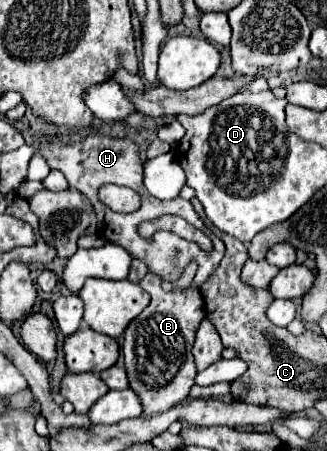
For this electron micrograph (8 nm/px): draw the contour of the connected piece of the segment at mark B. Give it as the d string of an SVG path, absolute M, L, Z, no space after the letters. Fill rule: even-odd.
M146 273L138 285L152 295L150 305L124 331L124 359L130 387L138 393L144 405L144 417L162 413L168 407L182 403L194 385L196 367L192 357L194 335L204 319L204 299L196 287L182 291L164 291L162 277Z

